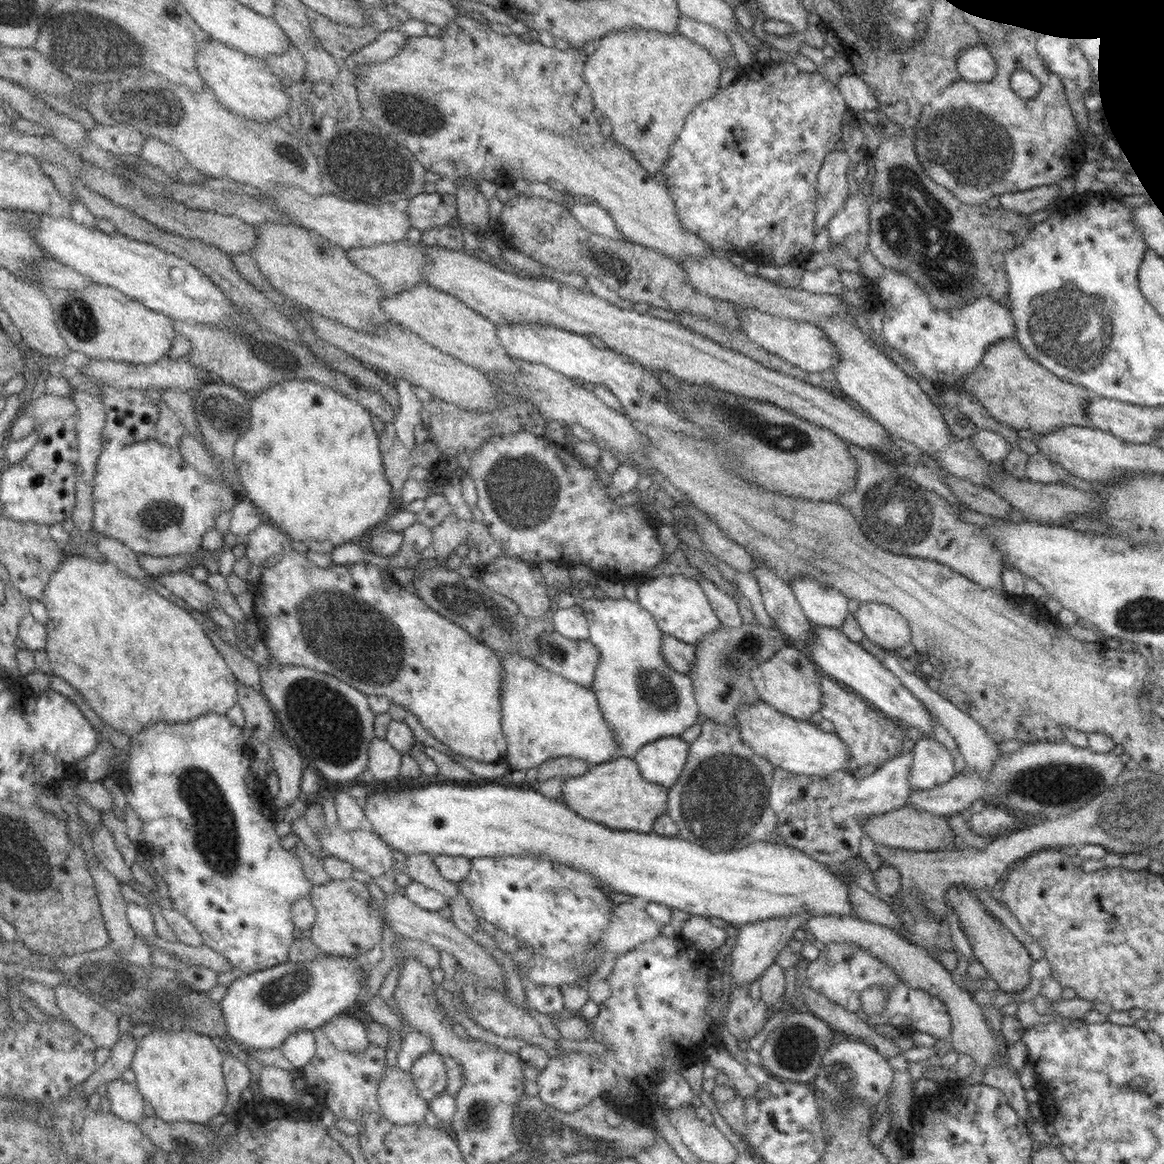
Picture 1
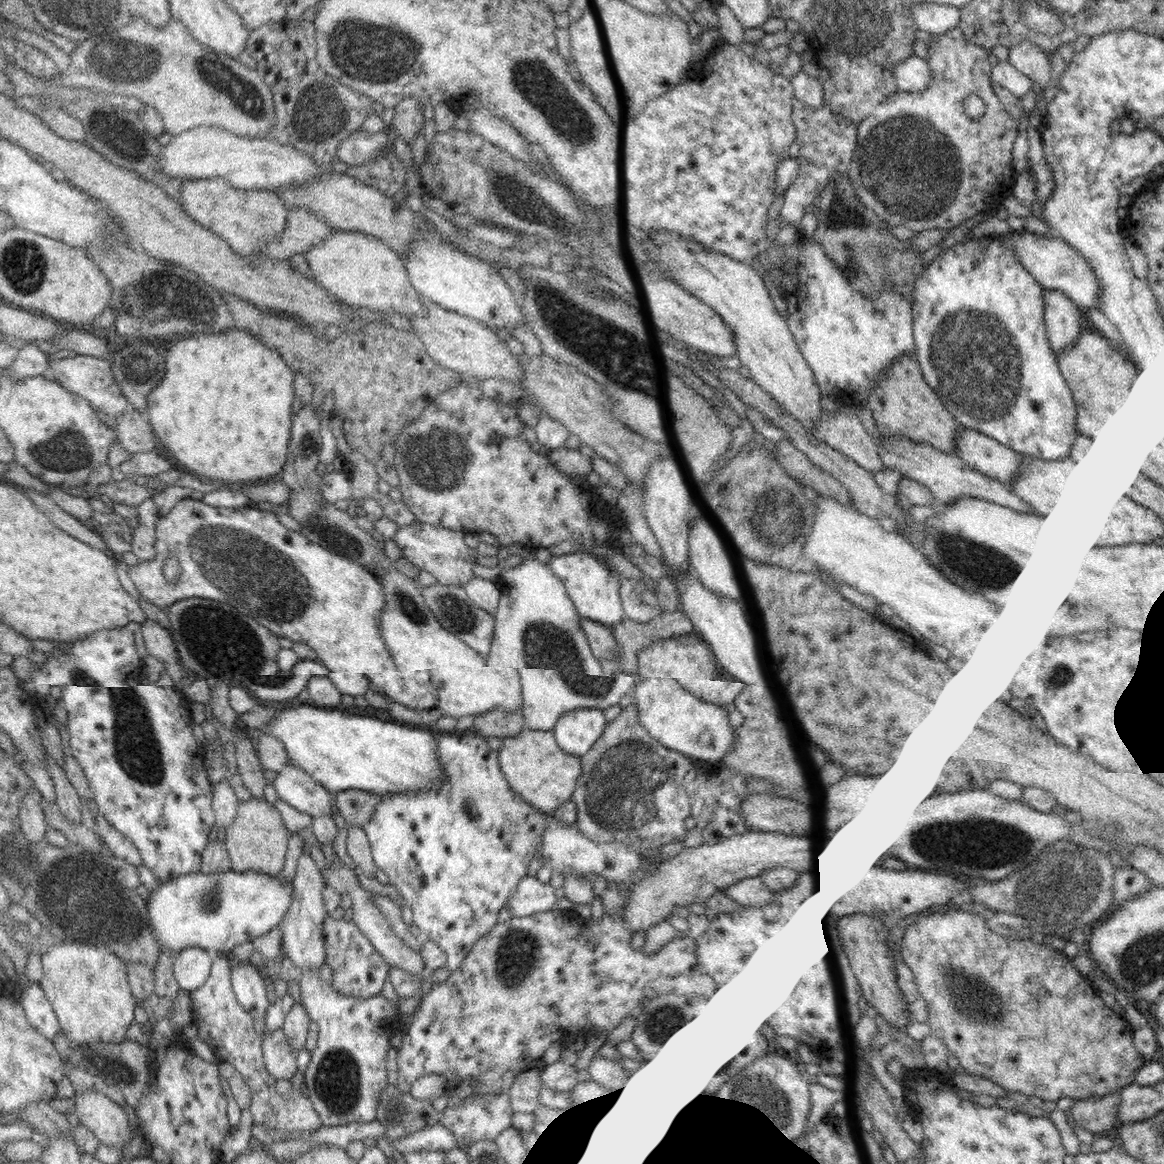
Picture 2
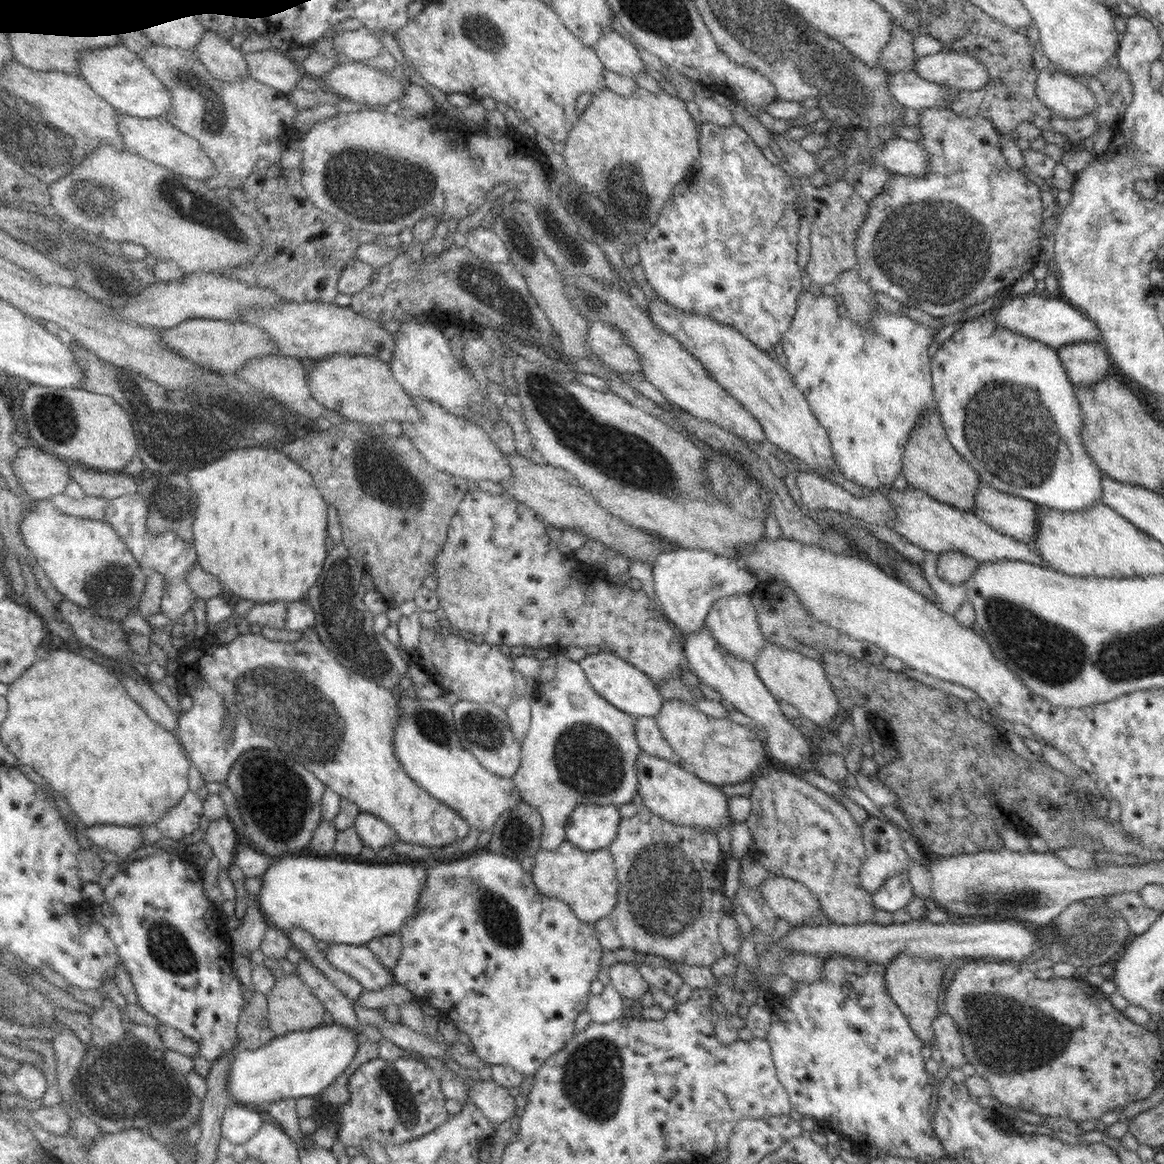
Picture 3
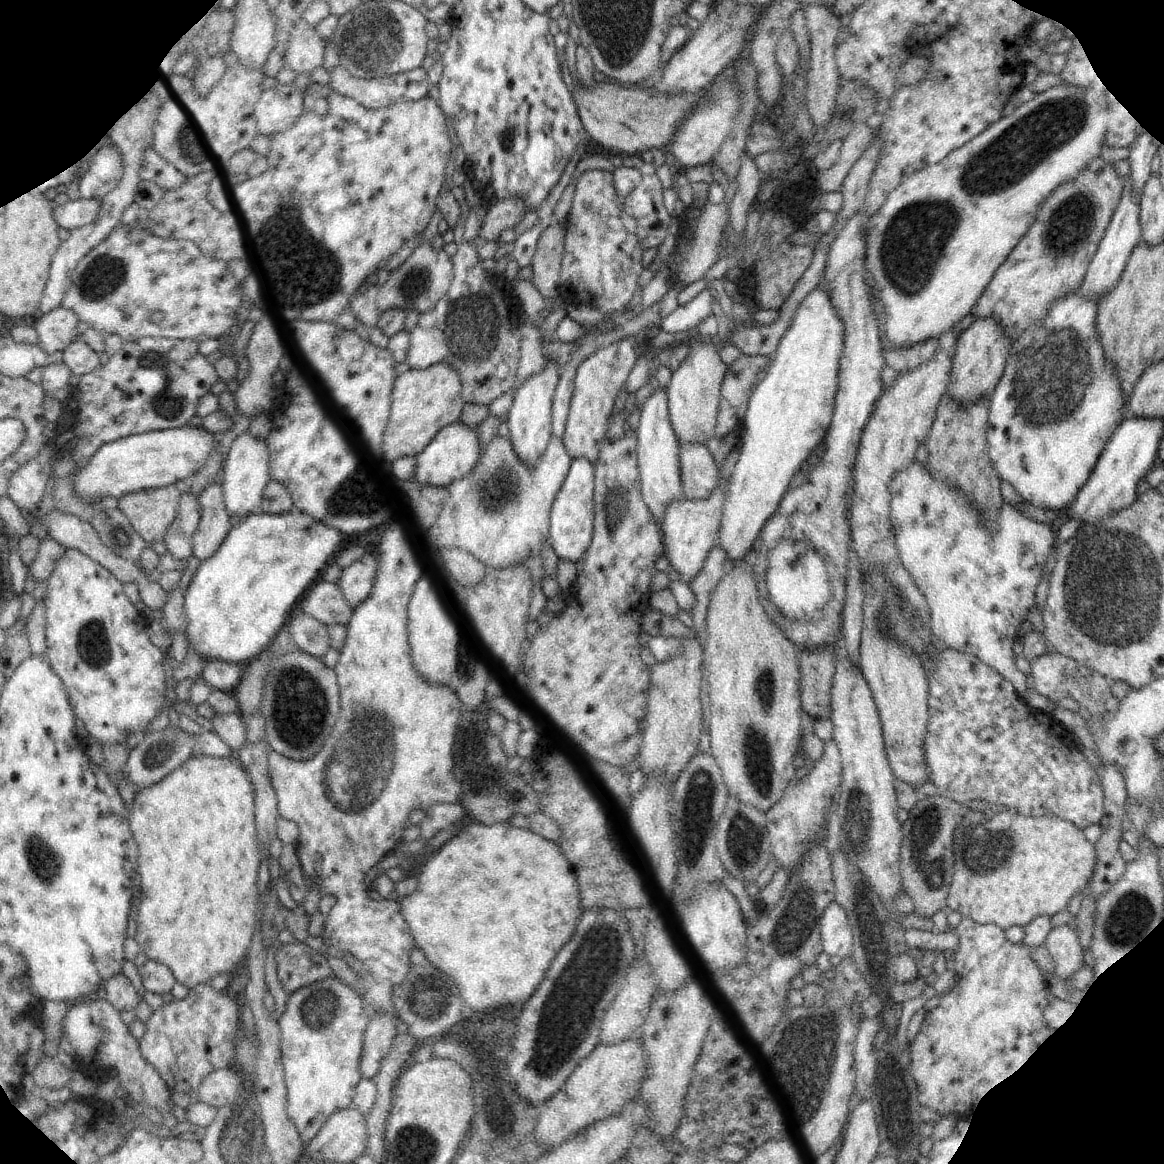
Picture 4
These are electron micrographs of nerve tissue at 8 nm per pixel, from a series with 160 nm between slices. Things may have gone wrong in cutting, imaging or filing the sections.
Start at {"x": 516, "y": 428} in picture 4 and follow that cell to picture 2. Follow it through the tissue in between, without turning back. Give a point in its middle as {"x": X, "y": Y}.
{"x": 671, "y": 716}

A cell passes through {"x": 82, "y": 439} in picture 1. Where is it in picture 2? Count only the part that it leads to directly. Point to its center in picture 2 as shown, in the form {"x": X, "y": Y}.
{"x": 33, "y": 362}

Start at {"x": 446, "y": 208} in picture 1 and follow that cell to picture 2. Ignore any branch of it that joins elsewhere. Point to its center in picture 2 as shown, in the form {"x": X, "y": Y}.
{"x": 357, "y": 148}

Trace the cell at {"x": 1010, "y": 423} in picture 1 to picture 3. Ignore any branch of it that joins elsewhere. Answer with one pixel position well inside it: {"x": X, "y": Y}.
{"x": 930, "y": 463}

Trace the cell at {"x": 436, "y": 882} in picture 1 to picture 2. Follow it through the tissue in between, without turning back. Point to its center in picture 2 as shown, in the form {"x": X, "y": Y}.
{"x": 358, "y": 847}

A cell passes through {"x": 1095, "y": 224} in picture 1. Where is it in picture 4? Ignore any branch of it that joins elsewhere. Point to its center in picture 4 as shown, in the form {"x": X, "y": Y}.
{"x": 1053, "y": 411}

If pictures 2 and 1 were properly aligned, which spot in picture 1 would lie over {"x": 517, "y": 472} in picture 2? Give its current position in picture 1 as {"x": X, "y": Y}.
{"x": 600, "y": 508}

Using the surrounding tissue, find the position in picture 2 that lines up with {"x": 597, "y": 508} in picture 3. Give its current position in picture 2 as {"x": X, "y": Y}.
{"x": 577, "y": 400}

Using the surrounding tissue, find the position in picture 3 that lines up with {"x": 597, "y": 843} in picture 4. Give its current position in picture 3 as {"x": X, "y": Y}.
{"x": 343, "y": 492}

